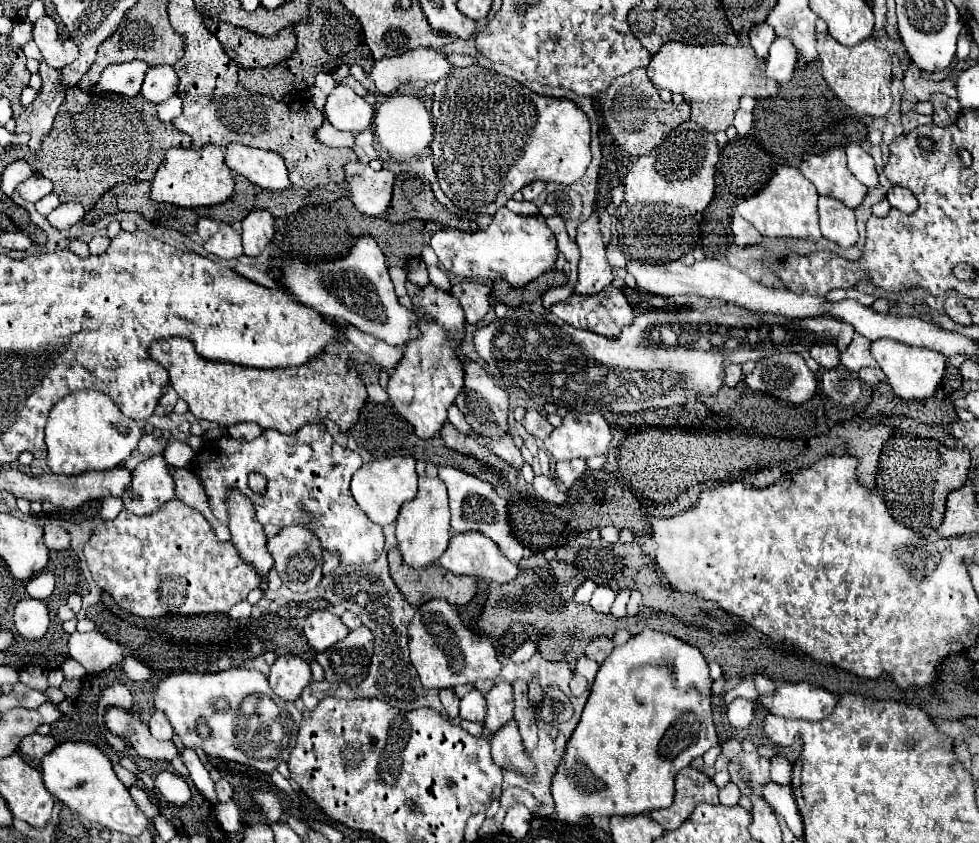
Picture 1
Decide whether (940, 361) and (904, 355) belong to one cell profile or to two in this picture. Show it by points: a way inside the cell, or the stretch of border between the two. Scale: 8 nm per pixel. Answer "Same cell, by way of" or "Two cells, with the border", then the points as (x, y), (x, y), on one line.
Same cell, by way of (922, 365)

